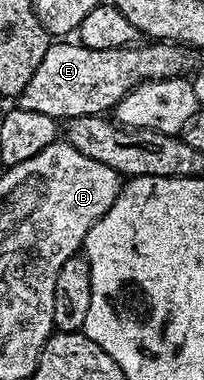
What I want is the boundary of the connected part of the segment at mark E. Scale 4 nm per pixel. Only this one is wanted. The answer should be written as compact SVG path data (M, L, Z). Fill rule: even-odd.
M56 40L45 51L45 59L33 71L25 91L17 98L18 108L25 111L41 111L56 119L94 117L114 110L125 95L146 81L160 81L166 77L186 74L188 50L178 43L155 41L136 43L123 49L93 51L89 47L70 40Z

